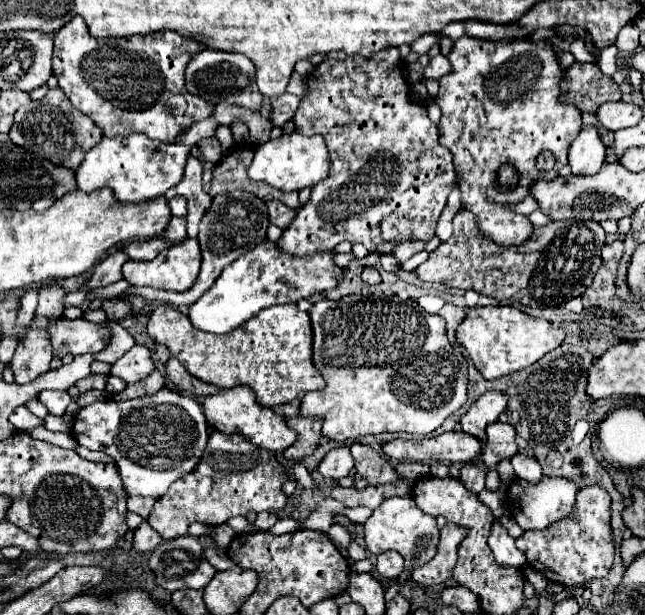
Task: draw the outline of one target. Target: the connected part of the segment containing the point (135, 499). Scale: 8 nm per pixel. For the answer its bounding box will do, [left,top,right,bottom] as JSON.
[127,496,155,520]

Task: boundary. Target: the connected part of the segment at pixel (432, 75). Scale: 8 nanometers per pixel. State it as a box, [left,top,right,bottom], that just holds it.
[423,55,449,79]

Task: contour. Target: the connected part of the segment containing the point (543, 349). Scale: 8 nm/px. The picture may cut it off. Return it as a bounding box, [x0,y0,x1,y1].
[455,305,565,381]

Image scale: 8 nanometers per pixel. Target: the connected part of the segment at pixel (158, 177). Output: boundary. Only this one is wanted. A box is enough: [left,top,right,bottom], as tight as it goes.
[75,119,217,203]

